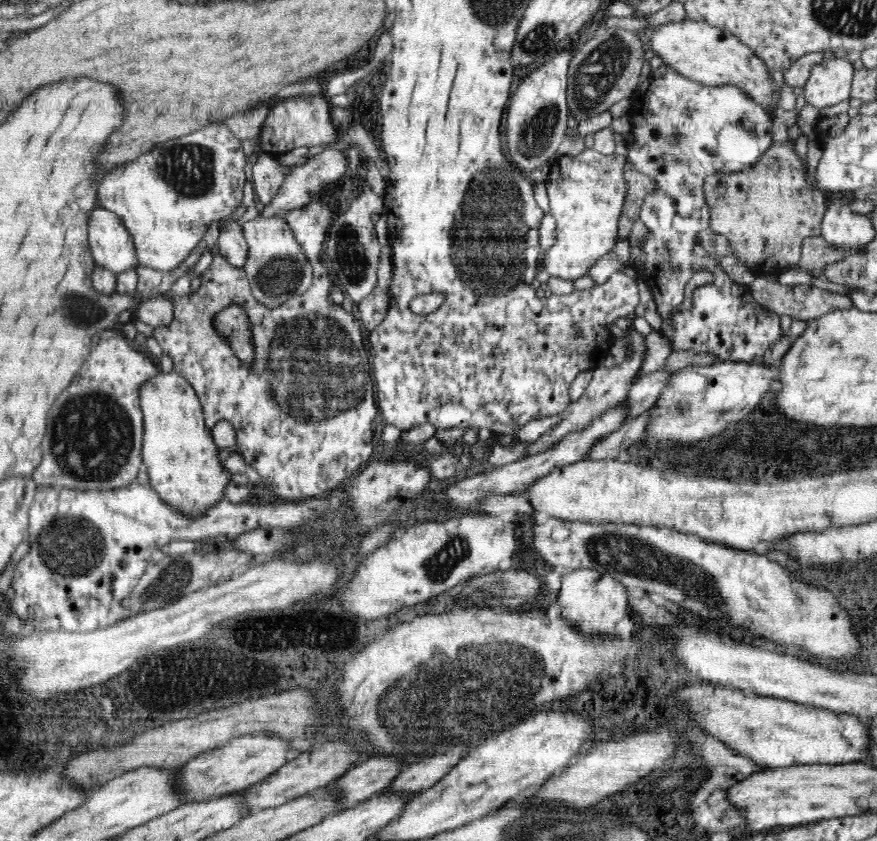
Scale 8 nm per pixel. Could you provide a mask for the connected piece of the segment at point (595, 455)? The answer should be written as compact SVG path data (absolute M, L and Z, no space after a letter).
M646 411L640 414L636 420L629 420L622 427L616 428L616 432L604 434L604 438L600 438L590 454L584 459L602 460L619 458L620 455L625 454L625 451L630 446L635 445L636 442L642 441L644 434L646 434L646 427L651 422L651 416Z

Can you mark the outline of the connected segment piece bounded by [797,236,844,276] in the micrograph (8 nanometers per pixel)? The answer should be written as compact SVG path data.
M808 236L802 240L802 256L798 260L797 266L800 269L806 269L806 272L817 276L821 274L821 270L826 266L829 260L844 258L842 251L836 250L824 237Z

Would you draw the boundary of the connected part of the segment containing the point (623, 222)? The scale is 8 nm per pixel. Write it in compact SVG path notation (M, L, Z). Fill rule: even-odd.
M627 158L624 164L624 177L628 183L628 194L624 200L624 208L620 214L620 228L618 228L619 238L628 239L628 234L634 226L634 220L638 220L640 216L640 206L646 198L646 194L654 192L658 185L654 179L638 172L636 167Z

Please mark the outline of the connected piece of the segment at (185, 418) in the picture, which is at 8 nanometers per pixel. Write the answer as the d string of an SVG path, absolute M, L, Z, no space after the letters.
M175 371L168 374L157 373L148 378L140 390L140 406L144 418L143 445L141 457L148 472L148 485L159 495L159 498L180 509L186 515L201 517L212 505L224 500L224 490L232 475L222 467L219 450L212 440L212 430L205 424L202 405L193 387Z

